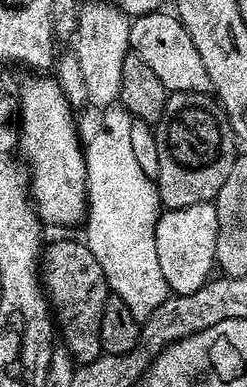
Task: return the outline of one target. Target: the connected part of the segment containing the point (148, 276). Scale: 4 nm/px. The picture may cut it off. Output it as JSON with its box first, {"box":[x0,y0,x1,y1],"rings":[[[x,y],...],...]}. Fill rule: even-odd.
{"box":[85,137,169,320],"rings":[[[88,137],[85,142],[88,207],[85,241],[93,256],[97,256],[101,272],[105,272],[108,291],[120,298],[135,318],[146,320],[169,296],[155,243],[155,225],[161,213],[159,187],[133,160],[129,176],[121,176],[121,172],[103,174],[97,148],[99,144]]]}

